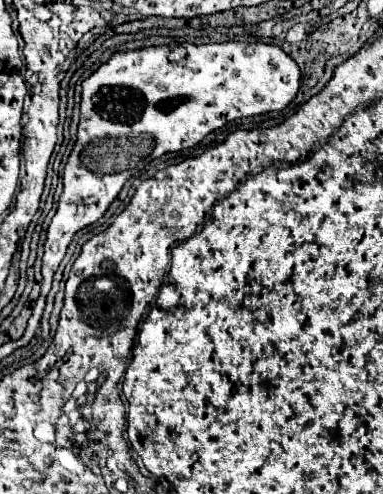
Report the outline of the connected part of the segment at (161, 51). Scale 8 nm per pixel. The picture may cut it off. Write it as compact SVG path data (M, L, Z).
M207 43L207 45L181 45L185 55L179 61L171 61L173 45L151 45L133 51L117 51L111 55L107 63L103 63L91 77L83 81L81 95L81 123L77 131L77 143L67 159L63 169L63 193L59 199L57 213L47 229L45 253L43 253L43 285L41 295L33 307L33 315L27 325L27 335L21 341L21 347L27 345L41 321L41 313L45 307L45 297L51 289L53 275L67 253L67 247L73 235L95 223L103 217L111 201L119 195L121 187L129 181L129 177L141 171L151 157L161 157L167 151L181 151L197 145L205 135L215 129L221 129L225 123L251 117L267 111L285 109L299 89L299 67L297 63L279 47L267 43Z

